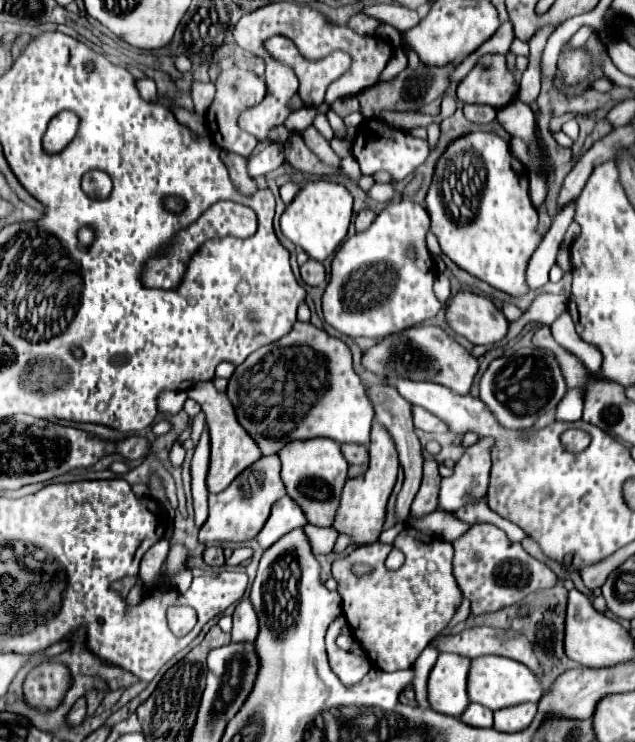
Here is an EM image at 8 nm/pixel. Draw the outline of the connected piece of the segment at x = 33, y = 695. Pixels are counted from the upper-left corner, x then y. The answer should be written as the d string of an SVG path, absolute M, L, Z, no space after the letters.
M44 661L36 665L24 679L26 705L48 713L54 711L72 685L70 669L58 661Z

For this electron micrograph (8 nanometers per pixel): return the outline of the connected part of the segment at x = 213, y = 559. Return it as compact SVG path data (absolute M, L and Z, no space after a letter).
M206 547L202 559L204 559L204 563L210 565L210 567L220 567L220 565L224 565L222 547Z

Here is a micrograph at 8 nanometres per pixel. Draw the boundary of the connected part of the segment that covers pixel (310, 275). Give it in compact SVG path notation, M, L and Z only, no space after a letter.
M308 259L302 267L300 267L300 275L302 275L302 281L310 287L318 287L324 283L326 279L326 273L324 273L324 265L320 261L314 261L314 259Z

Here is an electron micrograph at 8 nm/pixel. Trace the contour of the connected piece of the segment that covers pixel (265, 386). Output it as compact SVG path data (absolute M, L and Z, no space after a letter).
M296 321L286 337L258 349L248 361L236 367L236 381L228 381L228 399L236 409L240 425L258 443L262 453L278 453L288 441L312 437L330 437L338 443L362 445L370 441L374 409L368 401L366 387L352 369L350 349L344 341L330 337L324 329L318 329L312 323Z

